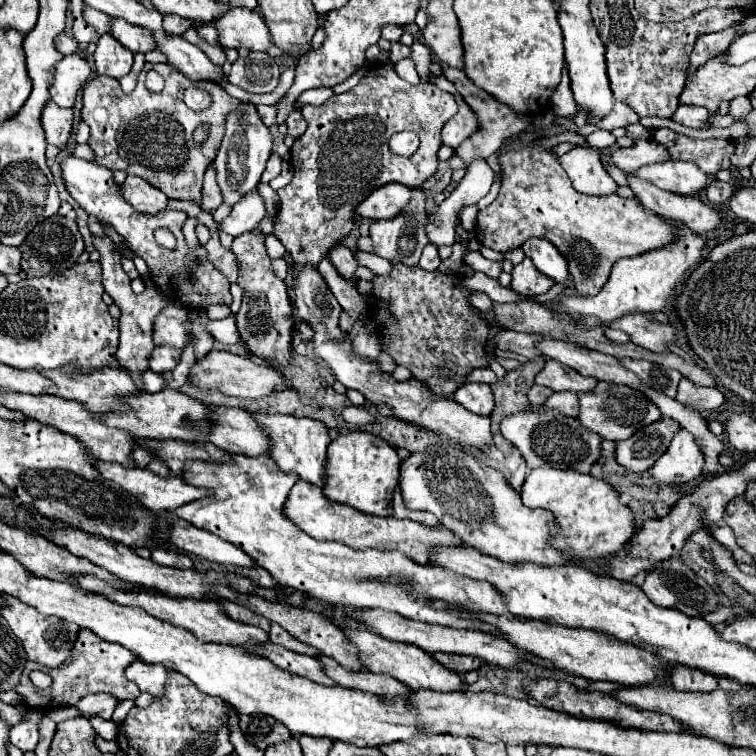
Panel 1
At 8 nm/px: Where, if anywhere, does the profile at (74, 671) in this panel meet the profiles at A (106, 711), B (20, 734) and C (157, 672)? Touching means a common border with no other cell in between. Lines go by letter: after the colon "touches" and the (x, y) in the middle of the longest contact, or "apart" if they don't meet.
A: touches (98, 692)
B: touches (36, 708)
C: touches (129, 679)

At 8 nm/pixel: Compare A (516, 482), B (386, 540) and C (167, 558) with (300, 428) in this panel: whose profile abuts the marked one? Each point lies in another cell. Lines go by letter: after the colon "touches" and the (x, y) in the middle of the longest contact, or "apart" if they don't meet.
A: apart
B: touches (311, 482)
C: apart

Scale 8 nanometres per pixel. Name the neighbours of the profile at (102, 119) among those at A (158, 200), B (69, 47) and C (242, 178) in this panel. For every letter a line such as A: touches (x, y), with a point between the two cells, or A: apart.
A: touches (150, 184)
B: apart
C: touches (228, 116)

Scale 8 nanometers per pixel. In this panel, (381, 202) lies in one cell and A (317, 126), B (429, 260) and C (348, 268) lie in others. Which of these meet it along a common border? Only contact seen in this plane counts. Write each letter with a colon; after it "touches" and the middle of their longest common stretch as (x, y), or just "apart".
A: touches (378, 188)
B: apart
C: apart

